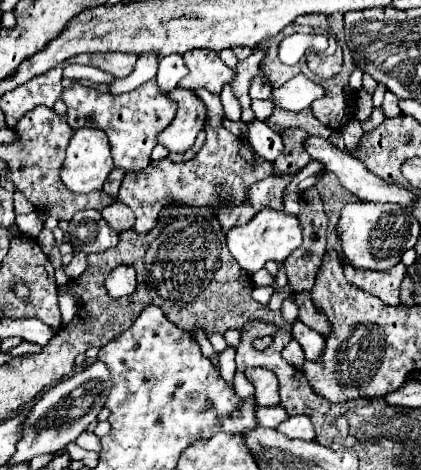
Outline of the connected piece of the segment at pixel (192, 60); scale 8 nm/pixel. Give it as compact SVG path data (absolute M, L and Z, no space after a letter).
M192 50L184 54L184 62L188 66L188 76L180 80L180 88L206 88L212 94L220 94L222 86L234 78L234 70L228 68L218 52L212 50Z

